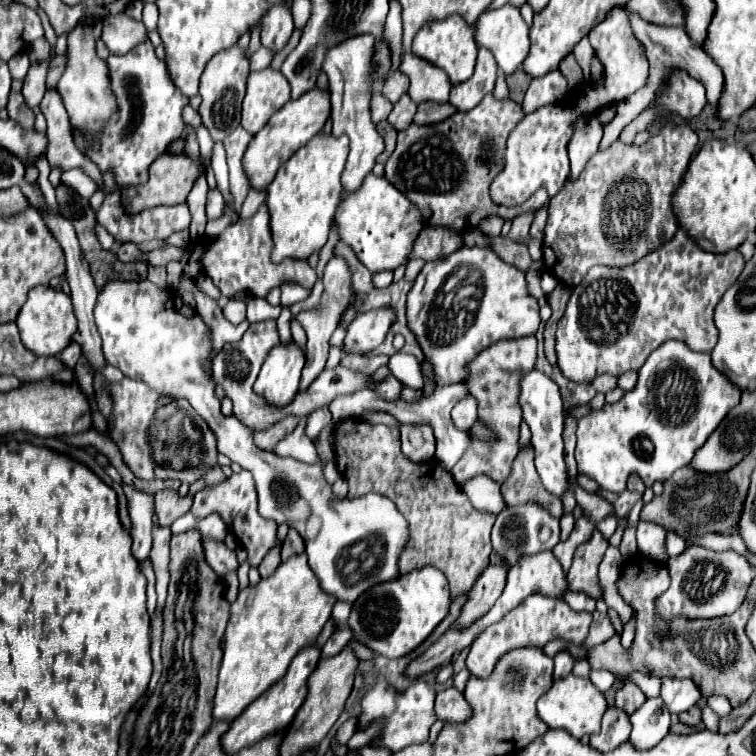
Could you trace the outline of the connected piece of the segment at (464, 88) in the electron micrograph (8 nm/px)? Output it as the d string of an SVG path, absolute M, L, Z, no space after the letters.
M480 48L478 60L476 60L476 70L474 70L472 78L452 86L448 102L452 106L456 106L458 112L468 112L468 110L476 108L480 104L480 100L484 98L484 94L490 94L494 90L494 82L498 76L496 72L498 72L498 68L496 68L492 54L484 48Z

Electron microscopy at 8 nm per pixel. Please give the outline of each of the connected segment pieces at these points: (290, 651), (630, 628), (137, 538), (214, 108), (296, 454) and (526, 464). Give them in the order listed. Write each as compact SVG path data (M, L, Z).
M306 554L288 558L270 578L242 590L232 604L226 628L226 654L218 674L214 720L232 722L248 704L278 682L286 674L292 658L304 646L316 642L322 626L330 618L330 604L334 606L334 602L336 598L320 588L318 578L306 562Z
M635 617L628 622L628 624L625 624L623 626L623 632L621 635L621 644L625 649L629 649L634 636L635 636L635 630L636 630L636 619Z
M122 482L126 500L128 500L128 514L130 514L130 538L132 538L132 554L138 560L146 560L152 550L152 514L154 514L154 494L144 490L136 490Z
M232 46L230 50L216 54L212 58L212 62L208 62L208 66L200 78L202 104L200 104L198 114L214 142L222 142L232 130L236 130L240 126L240 106L242 106L242 98L246 92L246 78L250 74L248 58L244 54L246 52L240 46Z
M300 418L298 428L276 446L276 454L292 456L292 458L308 462L308 464L318 462L318 454L316 454L314 442L308 440L306 434L304 434L304 424L306 424L306 418Z
M532 446L524 448L516 456L512 464L512 474L502 484L502 494L508 506L518 506L520 502L540 502L540 506L544 506L552 516L556 512L552 510L556 506L556 496L544 490L544 486L540 484L538 472L534 468Z

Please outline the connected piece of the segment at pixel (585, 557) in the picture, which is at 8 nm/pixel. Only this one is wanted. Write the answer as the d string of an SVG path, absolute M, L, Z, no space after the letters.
M594 530L592 538L580 544L574 552L574 560L568 572L568 586L572 590L584 592L592 598L602 598L602 586L598 579L598 568L604 556L604 550L609 547L608 540Z

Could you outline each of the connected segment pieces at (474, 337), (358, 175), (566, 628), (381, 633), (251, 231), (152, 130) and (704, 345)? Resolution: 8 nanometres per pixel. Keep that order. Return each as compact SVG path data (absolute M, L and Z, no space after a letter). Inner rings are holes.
M460 248L454 254L442 258L442 260L434 260L434 262L426 262L426 266L422 268L422 274L418 274L418 278L414 280L412 290L408 292L408 328L416 334L416 340L424 352L424 356L432 362L434 372L436 372L436 380L440 386L448 386L448 384L458 384L464 382L464 378L468 376L466 372L466 364L470 360L474 360L484 348L492 346L498 340L508 340L508 338L524 338L524 336L534 336L540 324L540 316L538 316L538 302L534 298L528 296L526 292L526 276L524 272L520 272L518 268L514 268L512 264L506 264L502 258L498 258L490 248ZM462 266L470 266L472 270L476 270L480 276L480 284L478 280L474 282L474 288L470 290L470 310L466 308L468 318L464 322L456 322L456 314L460 310L458 304L454 304L454 298L444 298L444 284L450 278L450 274L454 274L456 270L460 270Z
M360 34L356 38L348 38L348 42L340 42L340 46L332 46L332 50L328 50L328 58L324 58L324 66L322 70L326 72L328 80L330 80L330 94L332 94L332 134L334 136L342 136L346 134L350 138L350 154L348 154L348 162L346 168L342 172L342 186L346 192L358 190L360 182L364 182L364 178L372 172L378 154L384 150L384 142L376 130L376 126L370 120L370 84L372 84L372 50L374 50L374 42L376 38L372 38L372 34Z
M540 594L528 596L524 602L520 602L514 610L510 610L500 622L490 626L486 632L478 636L478 640L470 646L468 658L466 658L466 668L470 670L472 676L486 678L498 658L514 648L524 648L524 646L538 646L544 648L546 642L552 638L564 638L568 642L574 642L576 646L582 646L582 642L588 636L588 628L592 622L590 612L574 612L564 600L558 598L544 598Z
M426 566L392 582L370 588L354 602L348 626L354 632L354 640L372 648L376 654L386 658L402 658L418 648L448 616L450 602L448 580L438 568Z
M264 204L252 218L238 220L222 230L216 238L206 240L204 248L206 250L200 256L204 274L212 278L212 282L220 288L220 294L226 298L232 298L238 292L248 292L254 298L266 298L272 288L278 288L286 282L296 282L304 288L312 288L316 282L316 272L306 260L284 260L280 264L270 260L272 236L268 230L268 208Z
M150 40L140 42L124 56L110 54L106 64L118 112L112 114L100 134L90 136L90 142L98 142L100 148L88 148L84 156L88 156L100 168L100 172L112 172L118 188L140 186L148 180L150 164L182 136L182 108L188 104L188 96L184 98L184 94L176 90L164 60L156 58Z
M682 228L676 236L642 258L640 262L626 268L596 266L588 270L584 280L572 290L570 302L556 330L556 356L560 372L572 382L590 384L596 374L620 376L628 370L640 370L648 354L666 340L680 340L690 350L710 352L716 346L718 330L714 326L714 308L724 296L724 292L736 282L744 268L744 258L738 250L728 250L724 254L712 254L700 250Z

